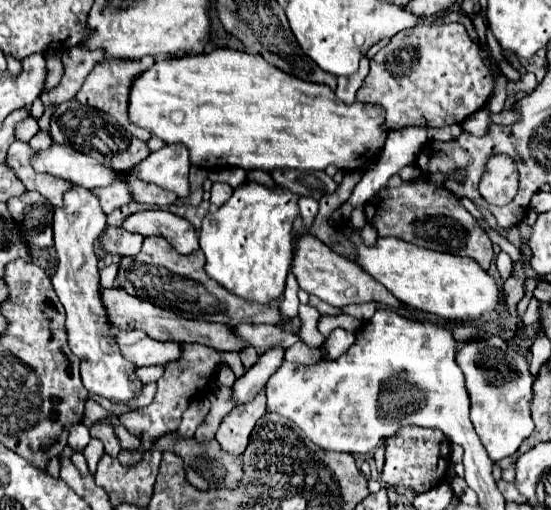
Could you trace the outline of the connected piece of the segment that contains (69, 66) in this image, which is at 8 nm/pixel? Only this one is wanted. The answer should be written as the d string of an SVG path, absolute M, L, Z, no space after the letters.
M80 45L62 53L64 75L62 75L62 81L56 87L46 89L40 95L40 101L44 103L44 107L58 107L60 103L66 103L68 99L74 99L76 91L82 87L84 79L92 71L92 67L96 63L104 61L104 57L106 57L106 53L102 49L90 51L90 49L80 47Z

